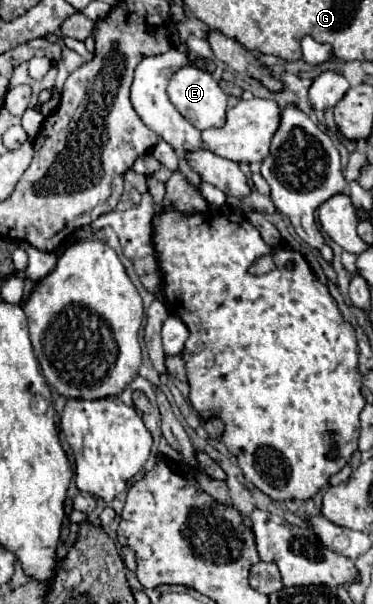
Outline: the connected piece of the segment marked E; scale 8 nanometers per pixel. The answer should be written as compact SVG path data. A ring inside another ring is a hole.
M187 65L187 67L179 69L179 71L173 75L167 93L169 93L169 99L171 99L171 103L175 105L175 109L177 109L193 127L197 127L199 131L225 125L227 95L223 93L223 89L217 85L217 81L215 81L209 73L199 71L199 69L193 67L193 65Z

